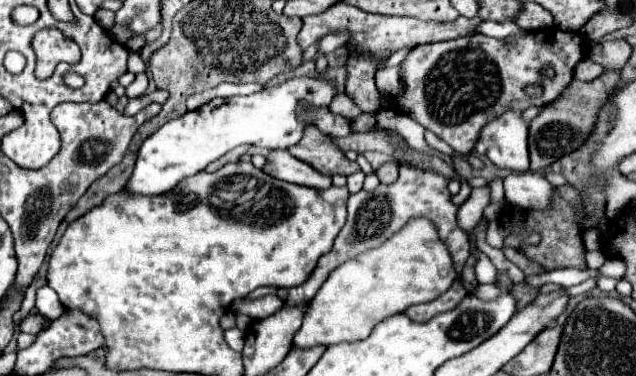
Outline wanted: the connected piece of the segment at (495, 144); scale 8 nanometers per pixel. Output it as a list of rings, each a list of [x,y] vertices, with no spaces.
[[[510,111],[490,121],[474,149],[500,169],[528,171],[528,123],[522,119],[522,111]]]

